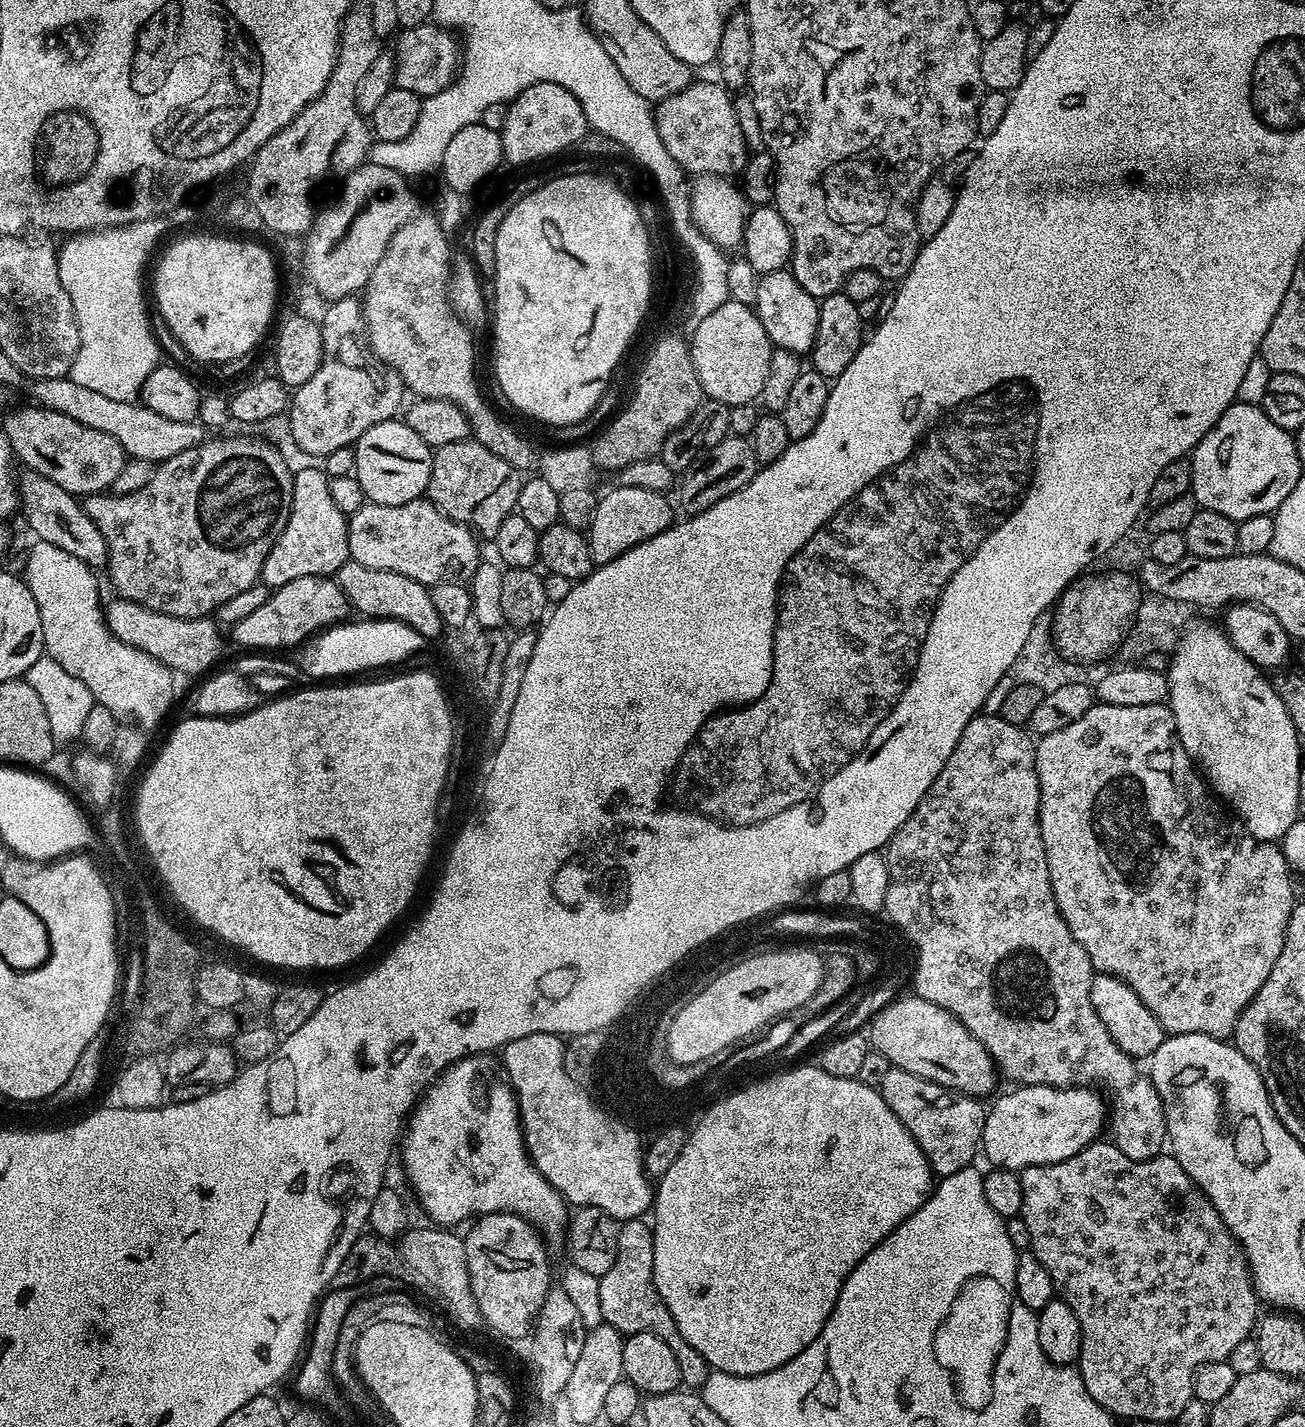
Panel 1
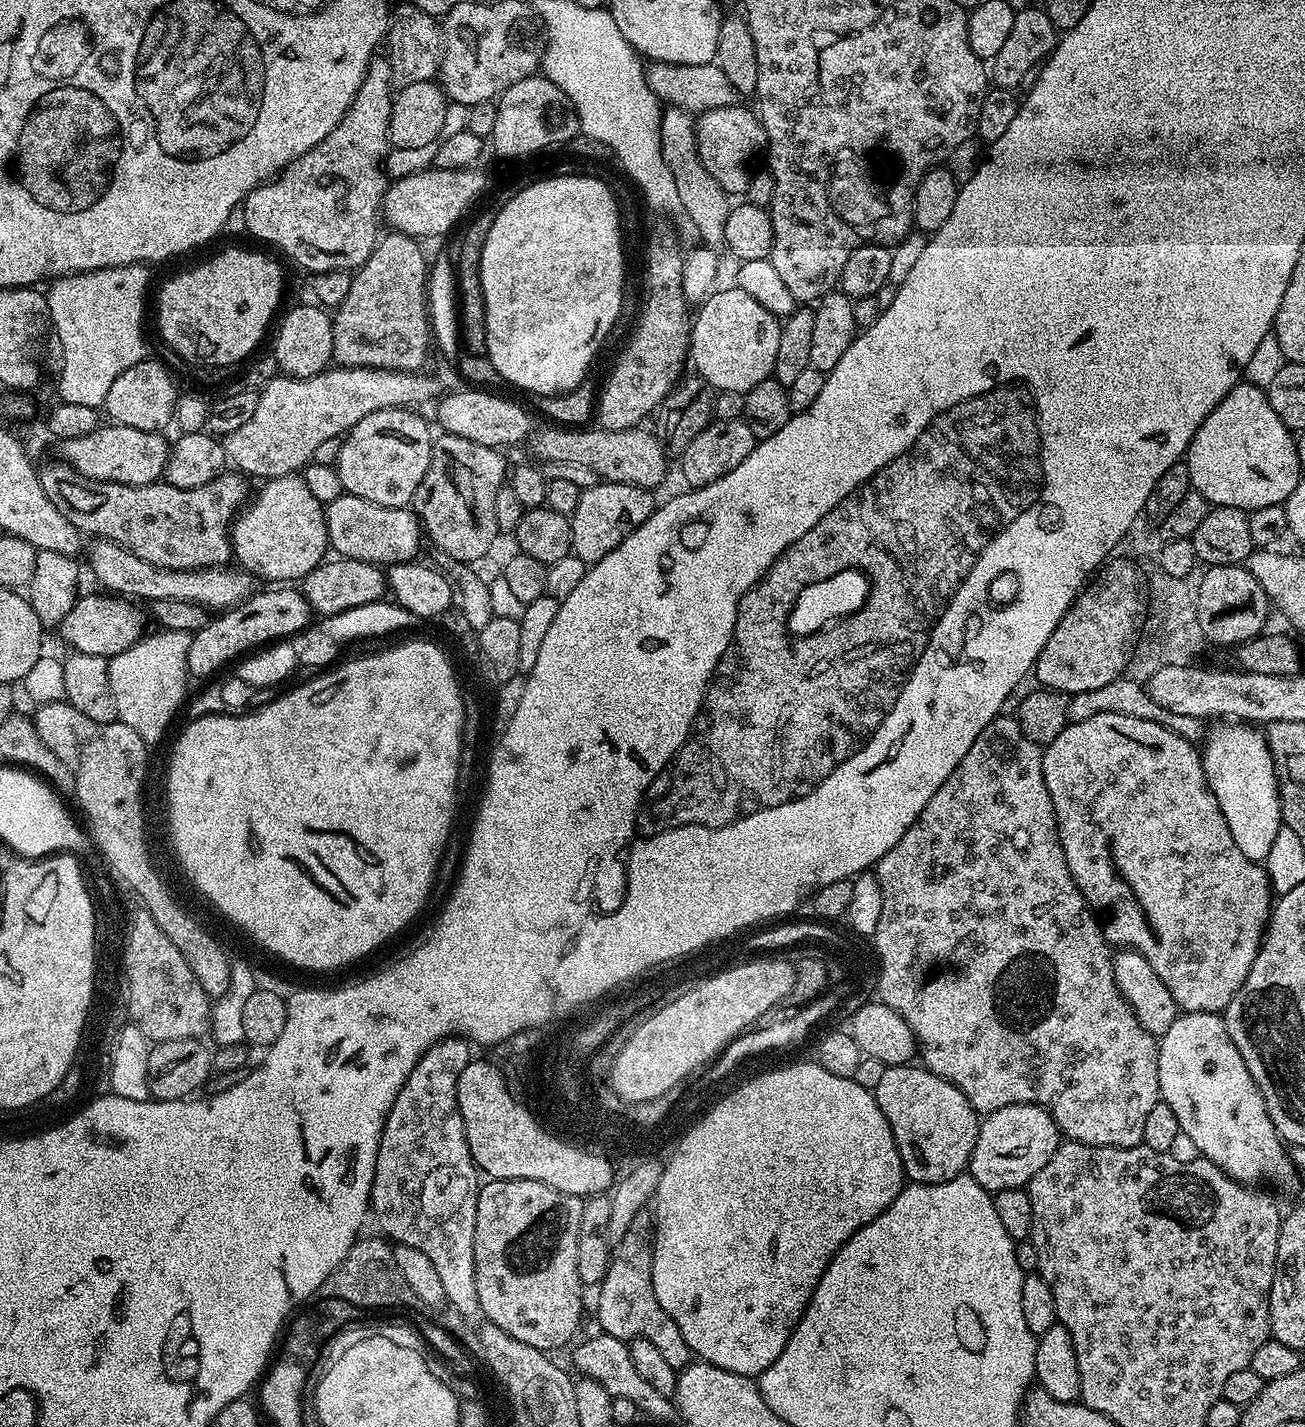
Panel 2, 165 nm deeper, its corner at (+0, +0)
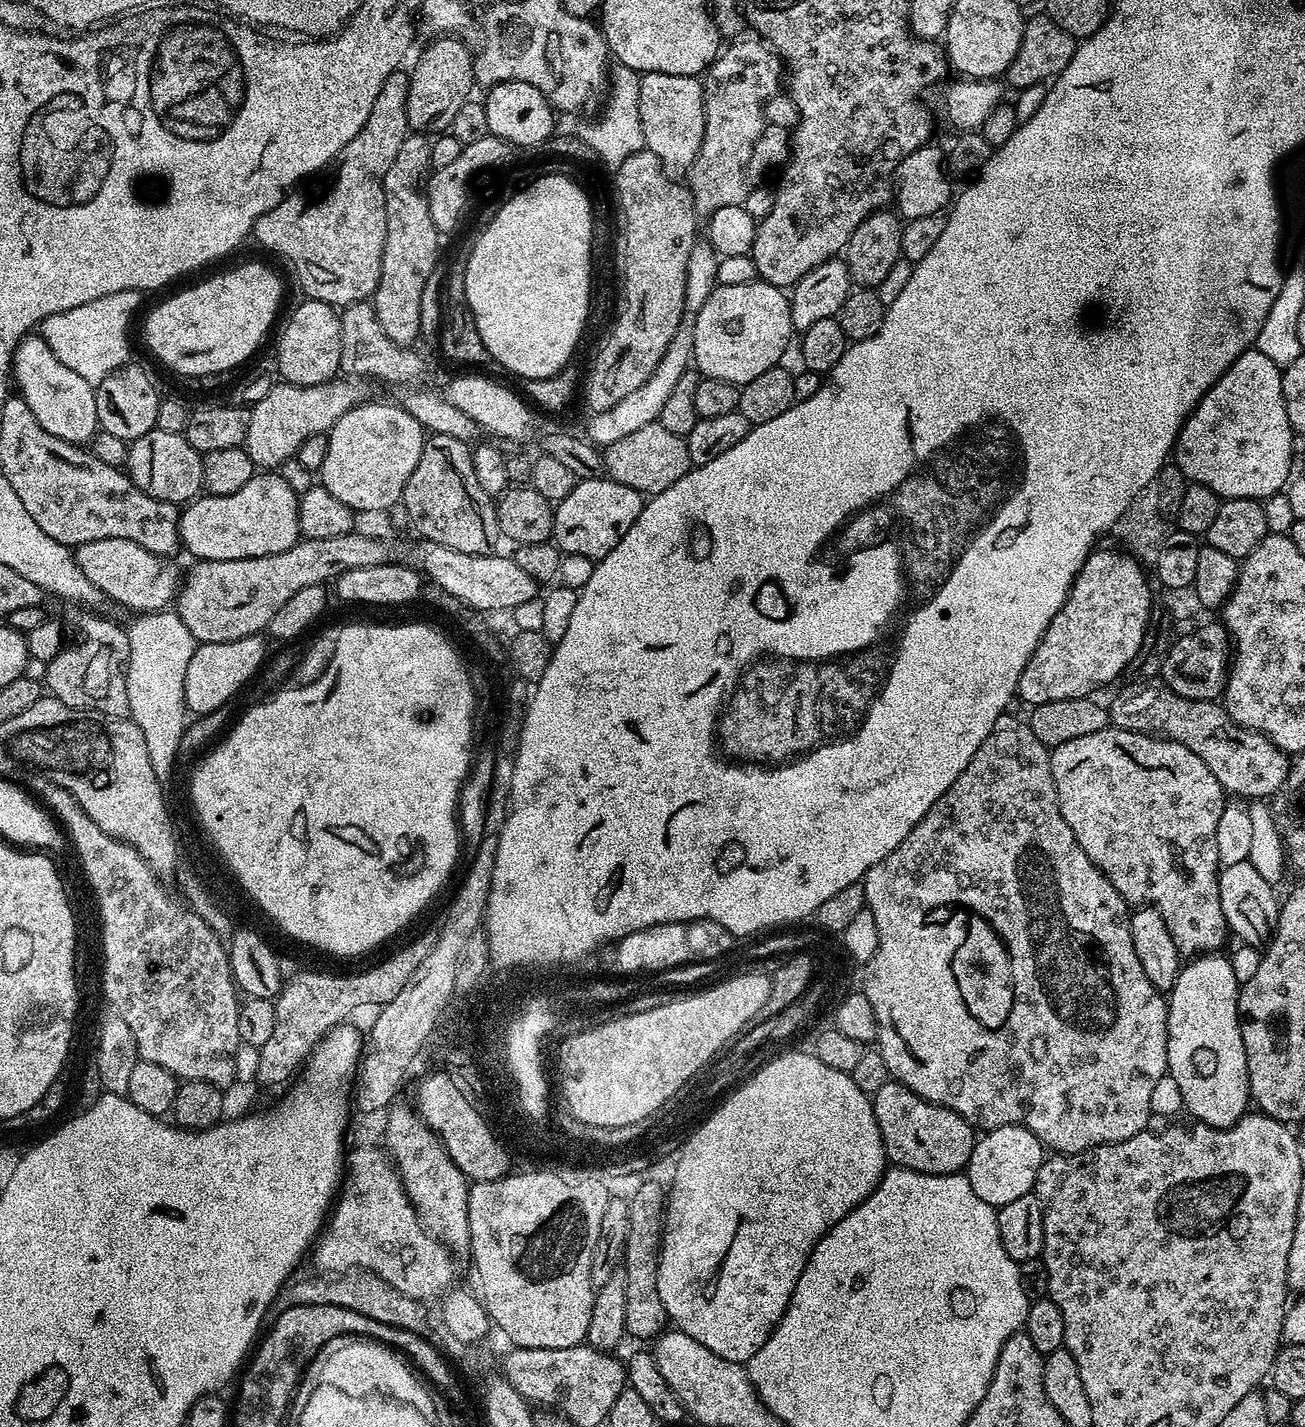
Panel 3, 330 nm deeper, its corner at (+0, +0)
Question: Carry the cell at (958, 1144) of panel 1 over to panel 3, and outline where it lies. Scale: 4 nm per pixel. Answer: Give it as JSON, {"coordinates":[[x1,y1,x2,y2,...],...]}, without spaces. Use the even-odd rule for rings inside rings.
{"coordinates":[[895,1082,882,1086,882,1090,878,1090,870,1099,884,1143,885,1157,895,1167,935,1176,963,1173,967,1169,978,1136,966,1118,954,1110,931,1104,923,1096,911,1092,905,1084]]}

